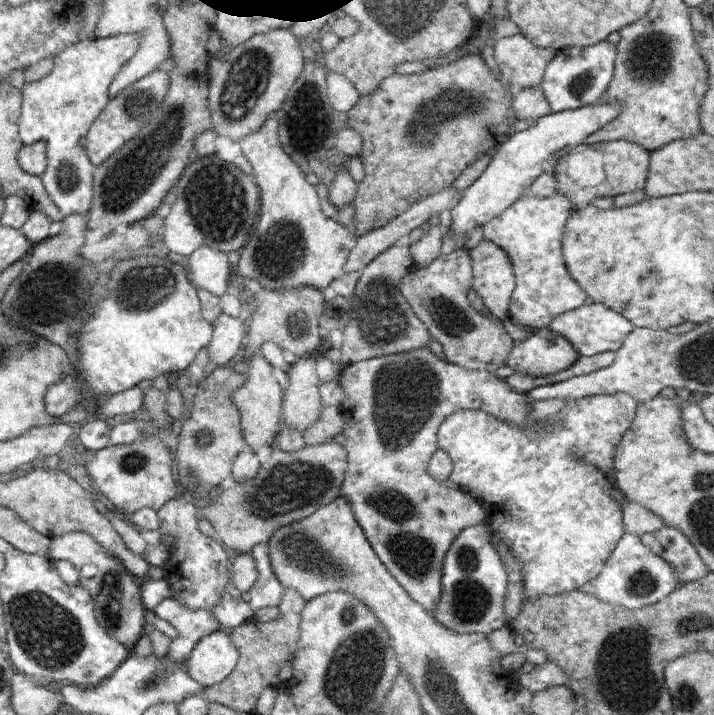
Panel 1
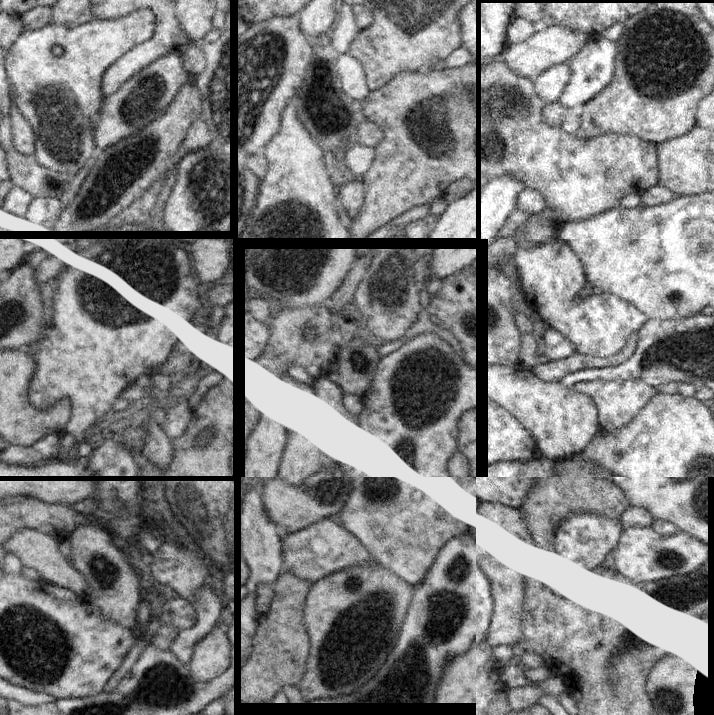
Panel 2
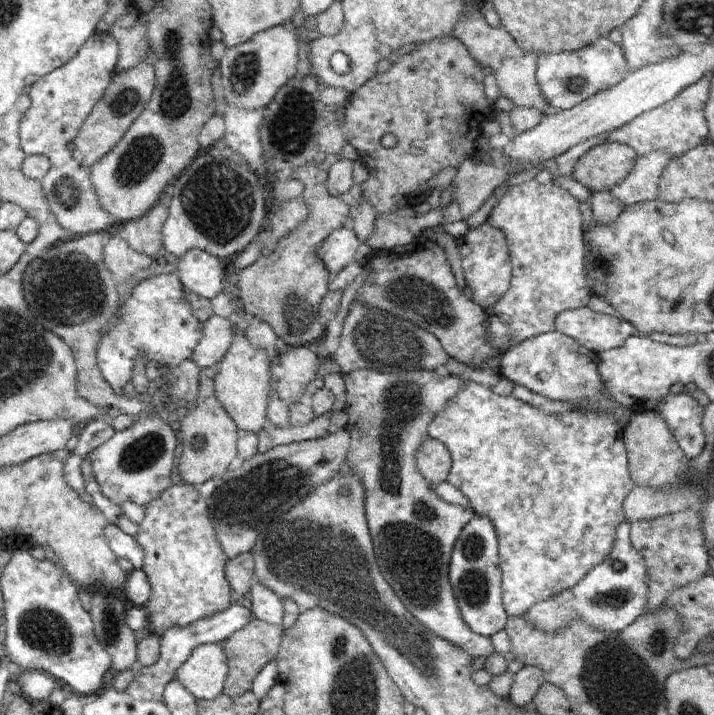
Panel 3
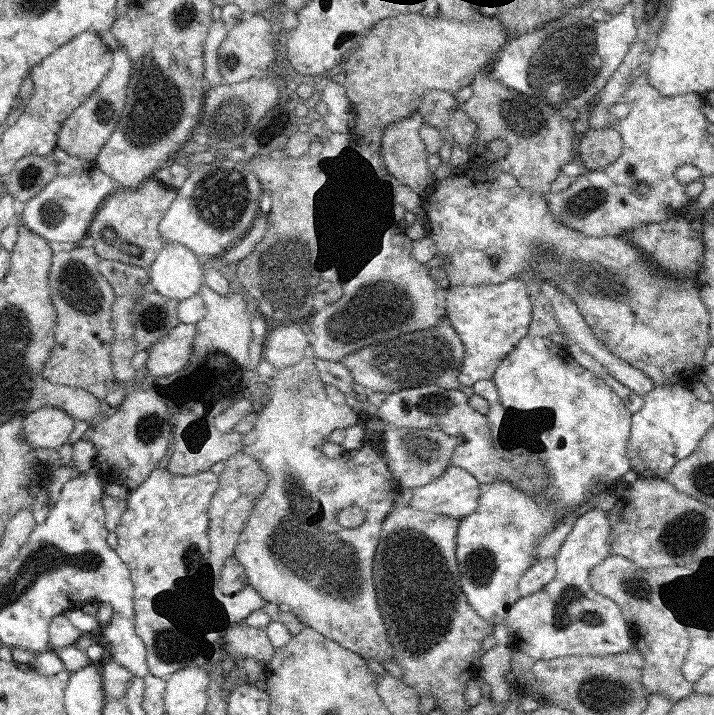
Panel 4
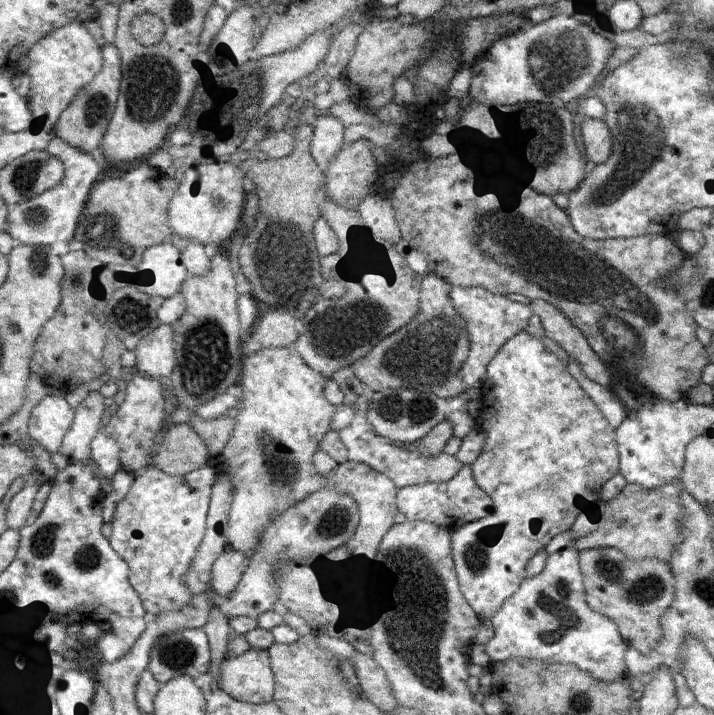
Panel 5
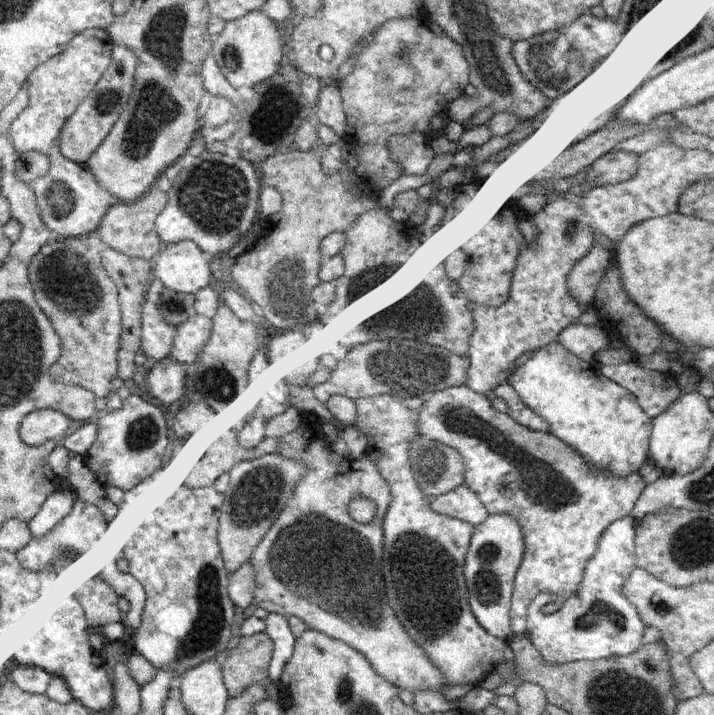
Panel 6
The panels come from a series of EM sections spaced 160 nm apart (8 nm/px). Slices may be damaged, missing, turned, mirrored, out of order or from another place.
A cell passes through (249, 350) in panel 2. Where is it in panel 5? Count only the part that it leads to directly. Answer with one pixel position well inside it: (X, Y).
(156, 355)

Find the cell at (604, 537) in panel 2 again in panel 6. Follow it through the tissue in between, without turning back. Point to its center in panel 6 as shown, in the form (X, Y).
(562, 503)

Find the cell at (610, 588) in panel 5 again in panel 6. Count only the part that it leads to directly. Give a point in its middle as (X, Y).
(691, 616)

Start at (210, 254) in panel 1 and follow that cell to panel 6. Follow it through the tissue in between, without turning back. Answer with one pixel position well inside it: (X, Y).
(181, 268)

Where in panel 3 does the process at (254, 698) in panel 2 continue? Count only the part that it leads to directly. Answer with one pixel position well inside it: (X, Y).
(251, 648)

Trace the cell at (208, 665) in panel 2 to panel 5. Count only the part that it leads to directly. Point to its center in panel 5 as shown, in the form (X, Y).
(181, 710)

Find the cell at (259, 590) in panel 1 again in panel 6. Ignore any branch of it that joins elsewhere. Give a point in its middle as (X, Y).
(279, 628)

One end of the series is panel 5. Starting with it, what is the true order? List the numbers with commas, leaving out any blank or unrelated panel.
5, 4, 6, 3, 1, 2

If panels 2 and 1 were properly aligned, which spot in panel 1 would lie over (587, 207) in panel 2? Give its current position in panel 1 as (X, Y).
(579, 209)

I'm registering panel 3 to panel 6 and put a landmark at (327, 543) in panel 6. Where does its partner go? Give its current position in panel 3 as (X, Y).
(319, 534)

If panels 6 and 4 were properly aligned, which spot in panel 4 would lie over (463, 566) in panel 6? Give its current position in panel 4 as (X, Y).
(454, 556)

